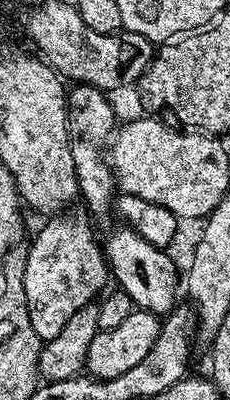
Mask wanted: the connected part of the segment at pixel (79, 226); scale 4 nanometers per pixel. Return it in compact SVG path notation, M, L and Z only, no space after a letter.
M55 216L44 221L47 223L40 228L39 235L27 246L23 277L25 300L33 332L37 332L40 340L57 336L57 332L69 324L69 316L92 305L104 293L103 285L109 282L107 260L97 238L95 242L91 235L91 226L86 222L88 219L63 217L67 216Z

